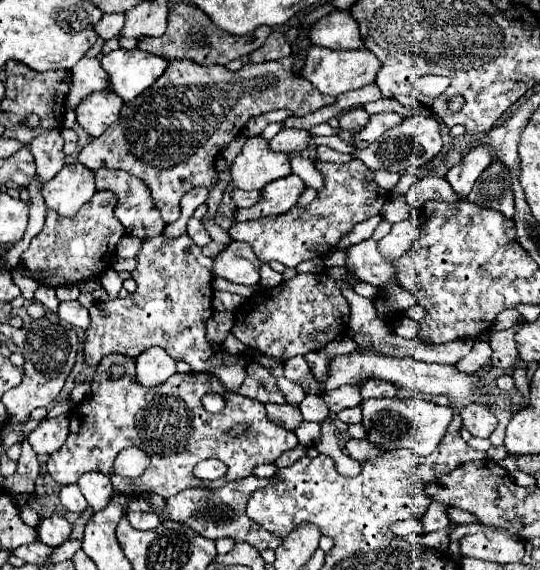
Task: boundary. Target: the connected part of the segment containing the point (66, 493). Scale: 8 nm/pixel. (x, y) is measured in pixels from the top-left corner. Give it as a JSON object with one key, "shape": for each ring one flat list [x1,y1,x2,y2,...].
{"shape":[[76,484,62,486,60,488,60,500,62,500,62,506,66,510,72,510,72,512,84,512,88,508,88,504,86,504,86,500]]}

